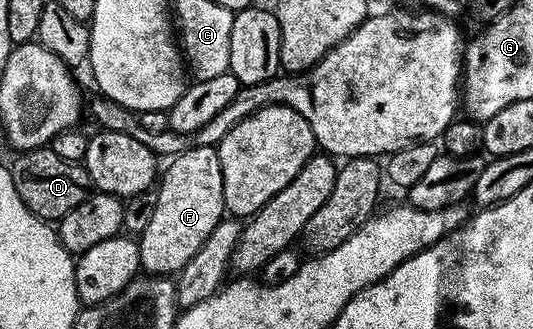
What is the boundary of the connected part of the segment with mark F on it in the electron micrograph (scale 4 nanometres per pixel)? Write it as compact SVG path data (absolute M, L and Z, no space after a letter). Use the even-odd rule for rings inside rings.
M191 147L164 166L155 192L155 212L147 231L139 238L141 267L149 275L177 275L195 257L216 225L226 216L223 199L223 171L216 148Z

